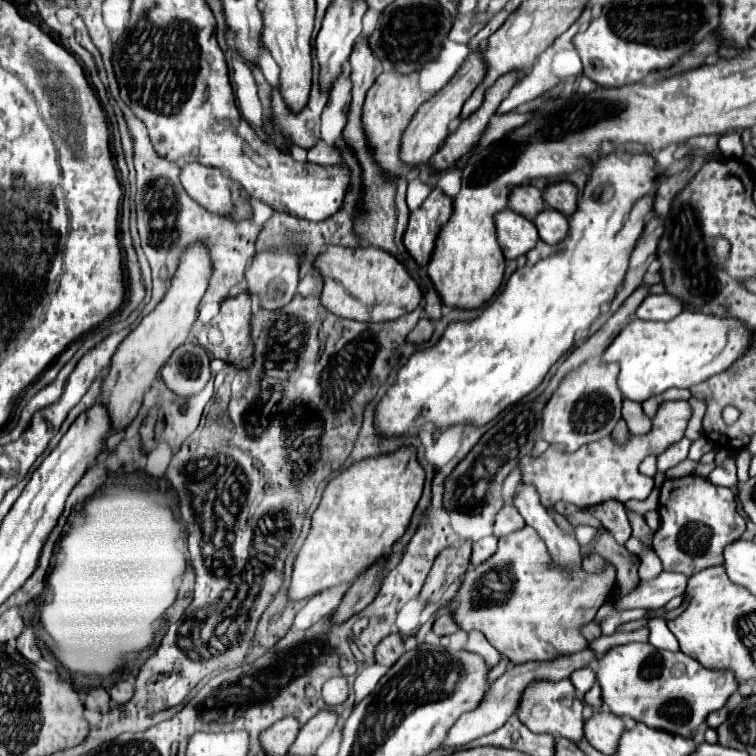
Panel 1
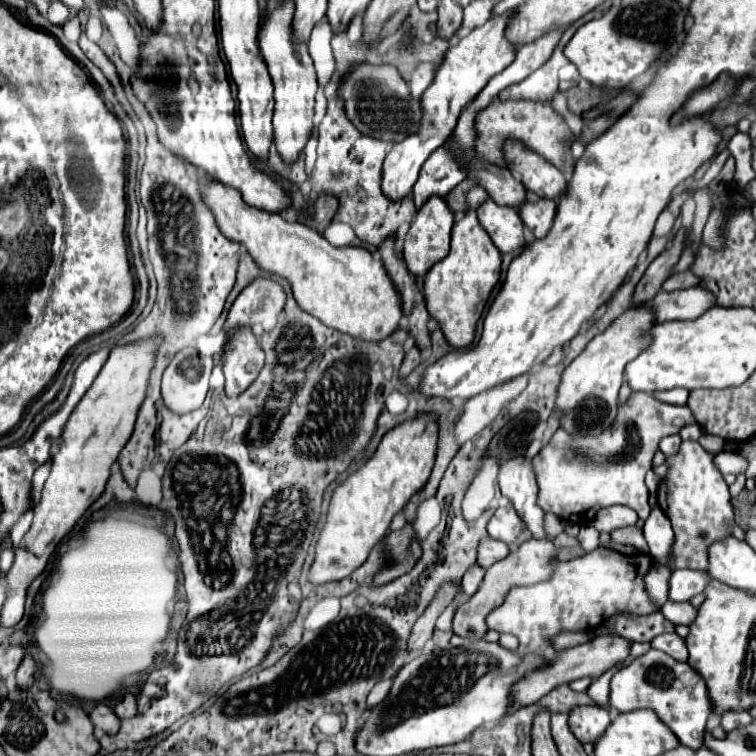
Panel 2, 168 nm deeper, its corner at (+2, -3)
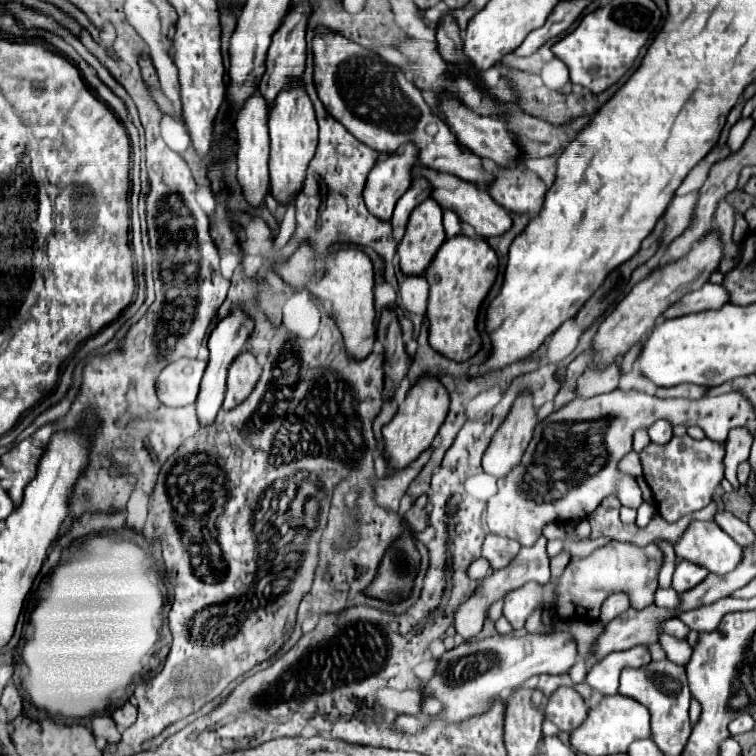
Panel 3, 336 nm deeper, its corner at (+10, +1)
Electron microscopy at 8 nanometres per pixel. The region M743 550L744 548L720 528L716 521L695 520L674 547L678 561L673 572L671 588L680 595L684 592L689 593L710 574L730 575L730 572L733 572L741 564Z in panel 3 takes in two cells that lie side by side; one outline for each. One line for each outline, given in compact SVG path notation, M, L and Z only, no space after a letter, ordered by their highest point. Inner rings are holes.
M695 520L690 524L686 533L674 547L678 560L688 560L690 563L706 568L711 575L727 576L733 572L741 562L744 548L734 541L716 521Z
M678 560L673 572L671 588L679 595L684 592L689 593L692 588L701 584L702 580L705 580L706 576L709 575L706 568L690 563L688 560Z

